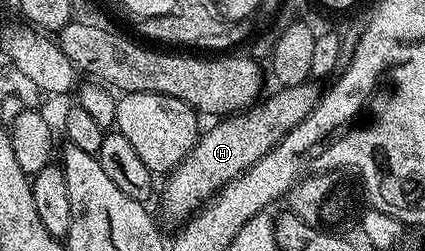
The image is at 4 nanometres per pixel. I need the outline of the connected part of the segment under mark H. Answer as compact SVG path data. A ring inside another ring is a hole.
M307 82L291 88L279 87L275 96L268 100L263 99L245 114L223 119L207 132L205 129L199 135L198 142L191 152L165 177L166 189L162 192L162 204L166 207L167 214L172 219L178 220L177 222L185 221L193 216L219 188L238 176L243 176L257 160L271 152L281 142L282 137L287 136L317 106L320 88L314 84L317 83Z

